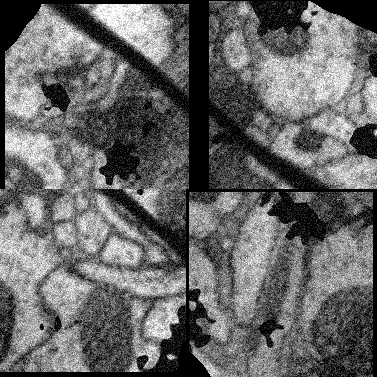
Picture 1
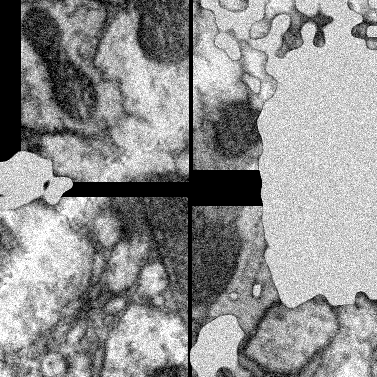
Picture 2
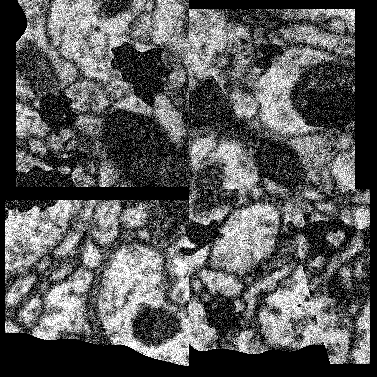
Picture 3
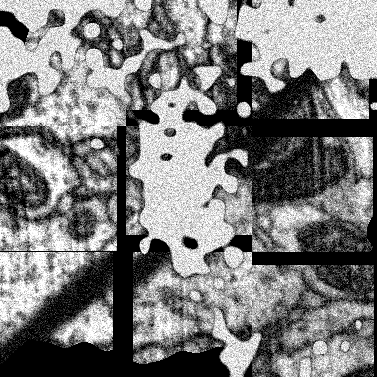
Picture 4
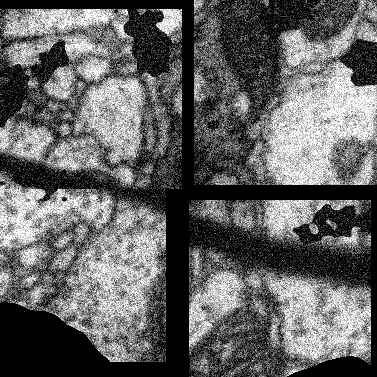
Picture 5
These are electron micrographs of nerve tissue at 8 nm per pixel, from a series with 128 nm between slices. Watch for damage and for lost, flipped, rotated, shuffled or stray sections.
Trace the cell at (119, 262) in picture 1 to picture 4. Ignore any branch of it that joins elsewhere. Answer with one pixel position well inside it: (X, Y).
(26, 173)

